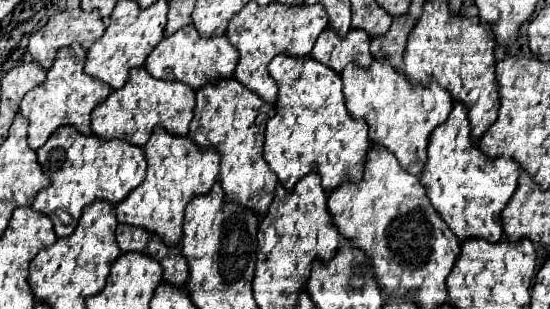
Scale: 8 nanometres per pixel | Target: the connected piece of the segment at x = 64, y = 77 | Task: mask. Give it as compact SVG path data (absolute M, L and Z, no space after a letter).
M74 43L74 45L60 49L52 69L48 69L46 81L40 87L32 89L22 99L20 113L30 121L30 127L28 127L30 149L34 149L34 151L40 149L48 141L48 137L58 127L64 127L64 125L72 125L72 127L76 127L76 131L80 131L84 135L92 135L90 113L112 93L112 89L106 83L86 75L84 61L86 61L86 51L80 45Z

